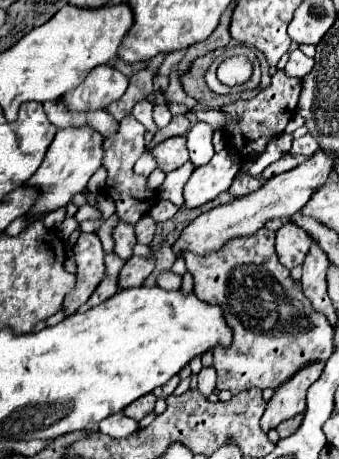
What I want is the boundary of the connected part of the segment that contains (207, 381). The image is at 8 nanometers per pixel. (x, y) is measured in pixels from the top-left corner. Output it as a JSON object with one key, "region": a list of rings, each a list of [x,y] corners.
{"region":[[[203,368],[199,372],[199,384],[197,384],[197,388],[199,388],[199,392],[203,396],[209,396],[215,390],[215,378],[217,378],[215,368]]]}

